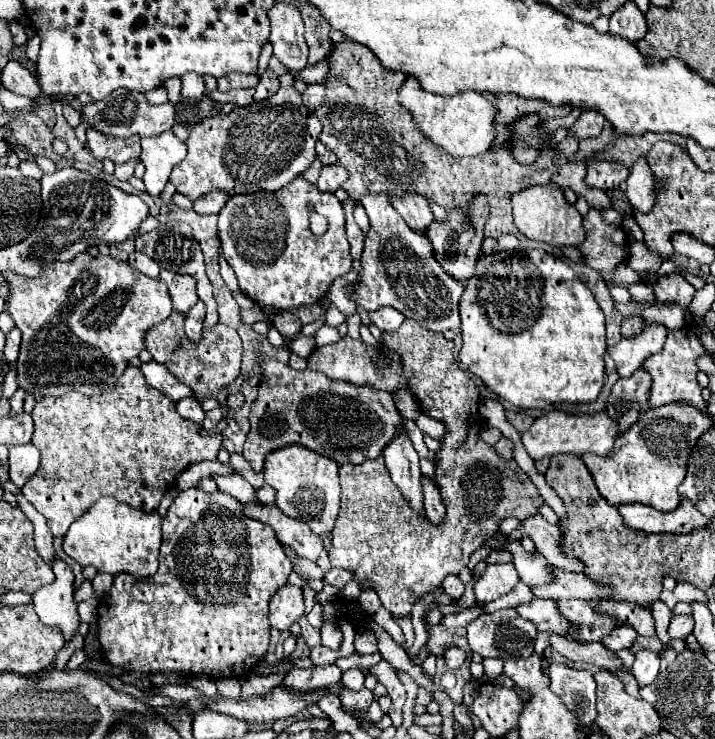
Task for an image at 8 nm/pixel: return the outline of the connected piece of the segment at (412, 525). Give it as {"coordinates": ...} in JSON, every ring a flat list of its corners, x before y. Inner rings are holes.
{"coordinates":[[404,320,402,326,394,332,384,332,382,340,388,348,396,350,402,356,404,372,408,374,408,382,412,394,420,400,422,412,444,422,448,434,440,440,442,450,436,454,436,476,440,484,440,494,444,496,446,518,442,524,432,524,430,520,418,516,402,498,400,490,392,484,390,474,384,466,384,458,366,460,362,464,344,464,340,466,340,484,342,484,342,504,340,514,334,524,332,534,332,550,328,552,330,564,334,568,344,568,354,574,356,582,368,580,372,588,378,592,382,606,388,608,394,616,410,616,414,602,428,592,440,588,442,580,448,574,458,574,464,566,468,566,468,558,474,550,482,546,490,532,496,532,498,522,504,518,524,520,528,516,538,514,538,508,544,504,538,488,532,484,528,474,516,464,516,460,500,460,492,446,478,438,478,386,466,372,458,366,452,350,454,342,446,340,440,332,432,332,416,324,414,320]]}

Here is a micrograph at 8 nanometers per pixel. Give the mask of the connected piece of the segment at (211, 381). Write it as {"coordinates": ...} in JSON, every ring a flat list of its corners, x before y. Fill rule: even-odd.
{"coordinates":[[176,310,168,316,168,320,164,320,148,332,146,348,156,362,164,364,176,378,186,382,194,392,226,390,226,386,240,374,242,342,236,330,226,324,216,324,214,328,204,330,202,340,198,344,192,344,184,334,184,316]]}

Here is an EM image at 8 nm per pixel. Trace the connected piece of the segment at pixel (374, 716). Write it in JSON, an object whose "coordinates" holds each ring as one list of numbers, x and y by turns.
{"coordinates":[[374,701,368,708,360,709,360,716,357,717,368,719,373,723,376,723,381,720,383,715,384,712,382,711,380,705,377,701]]}

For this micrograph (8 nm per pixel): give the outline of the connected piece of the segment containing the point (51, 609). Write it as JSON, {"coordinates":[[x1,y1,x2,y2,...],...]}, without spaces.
{"coordinates":[[60,558,54,560,52,570,56,580,48,586,38,588,32,594,32,606,40,616,42,624,58,628,66,642,70,642,80,628,80,618,74,602,74,574,68,564]]}

